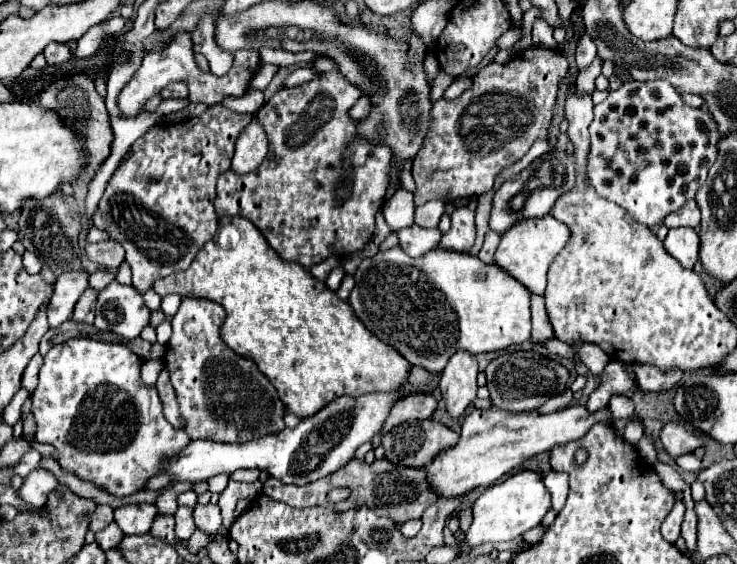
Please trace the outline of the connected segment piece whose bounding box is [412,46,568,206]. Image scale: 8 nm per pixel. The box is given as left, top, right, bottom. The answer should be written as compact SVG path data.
M532 46L524 52L520 52L516 58L512 58L506 64L490 62L486 64L474 78L472 88L462 92L456 100L446 102L440 98L430 112L430 126L426 132L426 142L422 144L416 160L414 160L414 204L422 206L430 200L442 200L450 202L456 198L470 198L470 196L482 196L492 190L494 176L520 160L532 142L540 136L546 136L552 110L558 94L558 86L562 78L568 72L568 60L558 52L550 48Z

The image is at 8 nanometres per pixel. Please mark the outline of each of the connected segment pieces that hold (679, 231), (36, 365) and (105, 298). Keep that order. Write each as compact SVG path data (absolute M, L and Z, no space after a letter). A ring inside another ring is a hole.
M672 228L664 240L664 248L684 268L692 268L698 262L698 242L694 228Z
M36 354L36 356L32 356L30 364L28 364L26 370L24 370L22 386L24 386L28 392L34 392L34 386L38 384L38 372L40 372L40 366L42 366L42 356Z
M112 282L96 298L96 330L110 330L132 340L150 322L150 310L134 286Z

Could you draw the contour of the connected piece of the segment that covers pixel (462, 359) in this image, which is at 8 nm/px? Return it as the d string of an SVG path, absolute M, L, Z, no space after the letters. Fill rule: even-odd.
M456 352L450 358L448 366L442 370L438 388L450 418L460 420L466 408L470 408L472 402L476 400L478 390L476 374L478 374L476 358L466 352Z

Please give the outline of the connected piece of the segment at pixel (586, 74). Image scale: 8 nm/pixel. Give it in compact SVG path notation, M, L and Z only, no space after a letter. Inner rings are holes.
M596 58L590 68L582 70L582 72L578 74L578 78L576 78L576 88L578 88L578 94L580 94L580 96L592 94L592 92L596 90L594 80L600 76L600 72L602 72L602 60Z

